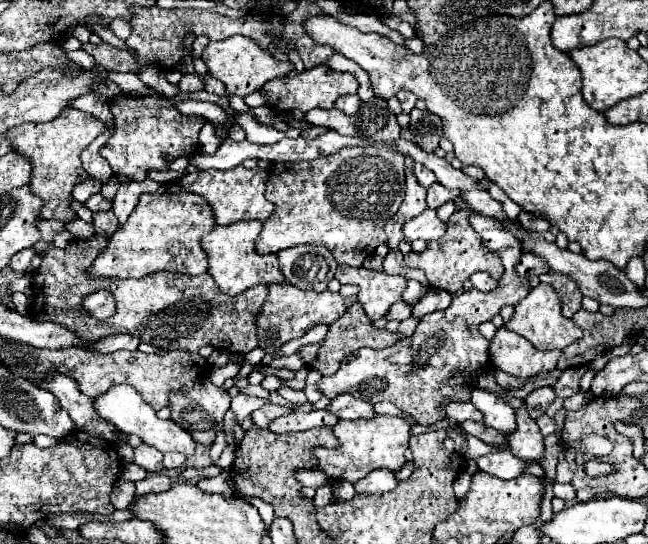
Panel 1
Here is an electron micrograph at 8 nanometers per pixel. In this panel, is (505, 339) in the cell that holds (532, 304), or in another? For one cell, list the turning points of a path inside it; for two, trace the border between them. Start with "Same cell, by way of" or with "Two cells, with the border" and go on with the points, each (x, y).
Two cells, with the border (504, 325), (516, 332), (516, 334), (526, 338), (538, 350), (561, 351)

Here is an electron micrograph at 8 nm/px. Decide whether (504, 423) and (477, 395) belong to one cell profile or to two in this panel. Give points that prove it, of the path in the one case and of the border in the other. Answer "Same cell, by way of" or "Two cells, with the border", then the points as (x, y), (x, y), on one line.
Same cell, by way of (504, 422)

